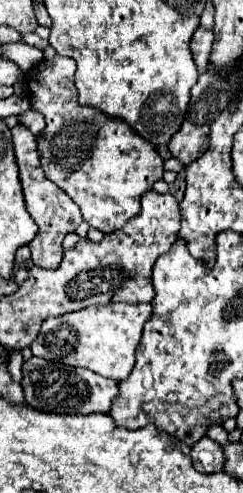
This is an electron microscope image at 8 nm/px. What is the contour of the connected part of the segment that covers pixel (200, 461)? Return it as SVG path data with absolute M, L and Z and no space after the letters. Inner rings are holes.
M203 437L193 449L191 449L191 459L193 459L193 467L199 473L219 473L223 471L223 463L225 463L225 455L221 445L217 445L213 439Z

